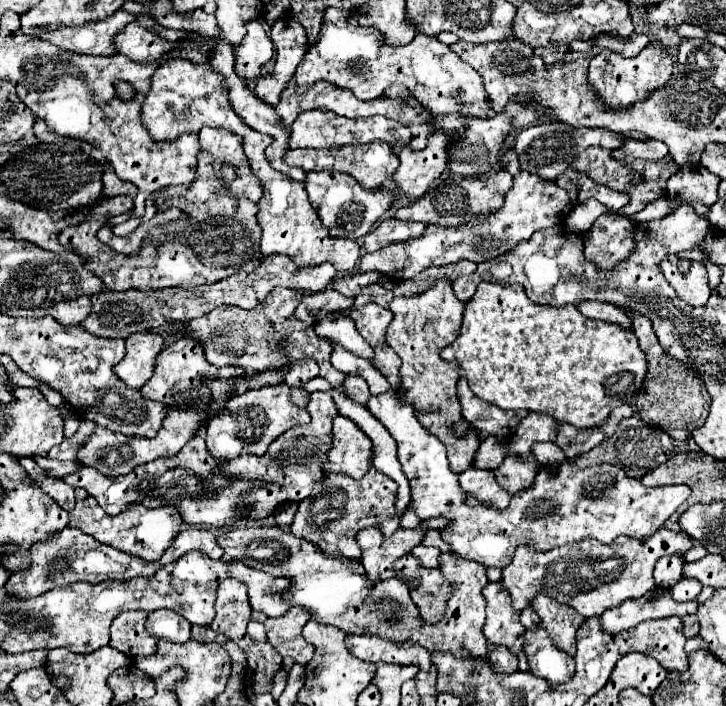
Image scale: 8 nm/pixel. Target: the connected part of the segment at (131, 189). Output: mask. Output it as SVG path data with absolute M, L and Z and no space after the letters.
M106 164L106 172L104 172L104 196L112 198L112 196L118 196L118 194L124 194L124 196L130 196L130 198L136 198L136 192L138 188L130 182L122 182L110 168L110 164Z

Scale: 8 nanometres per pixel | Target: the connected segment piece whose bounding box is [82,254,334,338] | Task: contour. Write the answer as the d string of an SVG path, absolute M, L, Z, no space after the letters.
M274 254L266 260L262 260L260 268L254 270L252 274L238 272L232 274L230 278L224 278L222 282L210 284L210 286L198 286L192 290L182 290L182 288L166 288L166 290L156 290L156 292L142 292L142 290L130 290L130 292L112 292L104 290L100 294L92 296L92 312L90 316L82 322L82 326L104 338L128 338L134 332L150 332L158 330L166 324L172 322L188 322L194 318L204 316L206 312L228 304L228 306L238 306L238 308L254 308L260 302L266 300L270 290L276 286L284 288L294 288L294 290L306 290L306 292L322 292L334 282L334 266L332 264L318 264L318 266L294 266L290 258L282 254Z

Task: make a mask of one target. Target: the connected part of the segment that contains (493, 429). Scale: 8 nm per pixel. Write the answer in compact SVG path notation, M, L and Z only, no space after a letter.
M466 380L458 382L458 398L462 404L462 416L480 432L492 434L496 438L508 438L514 434L518 422L528 414L526 410L500 410L472 394Z

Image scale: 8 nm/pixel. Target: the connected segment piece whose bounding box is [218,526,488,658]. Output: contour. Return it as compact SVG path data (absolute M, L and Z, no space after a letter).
M270 526L270 528L234 528L218 536L218 546L224 550L222 560L224 562L244 562L246 566L258 568L262 572L274 574L274 576L286 576L292 580L290 590L286 592L286 598L292 606L302 606L312 612L312 618L316 618L322 624L336 626L350 634L378 634L382 638L390 638L396 642L410 642L410 644L422 644L426 650L442 650L450 652L456 658L478 658L488 652L488 642L482 634L482 626L486 620L486 600L482 598L482 588L488 584L486 568L478 562L470 562L458 554L440 554L442 562L442 574L456 584L456 592L448 600L446 616L442 618L442 624L424 624L424 620L418 616L418 608L412 602L408 588L404 588L404 582L390 578L384 582L370 582L362 570L362 564L358 560L346 560L346 558L328 558L324 556L314 544L294 538L288 528Z

